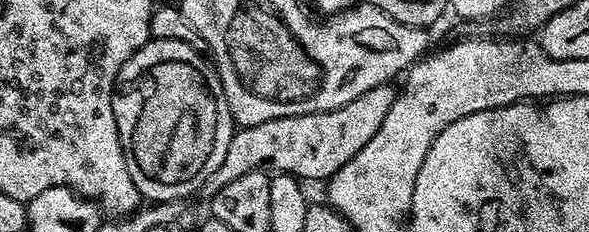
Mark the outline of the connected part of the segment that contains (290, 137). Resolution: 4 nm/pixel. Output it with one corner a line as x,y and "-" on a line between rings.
381,84
331,112
272,118
251,128
239,127
232,142
228,142
228,154
224,154
224,162
216,166
216,170
202,185
201,195
204,194
206,198
215,196
220,189
228,186
228,182
253,172
285,174
302,182
329,181
331,176
338,173
340,166
344,166
356,153
364,150
368,142
372,142
388,110
392,110
396,95
395,89
392,89
390,84

